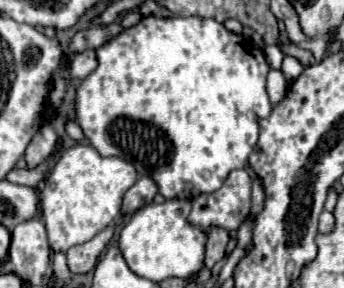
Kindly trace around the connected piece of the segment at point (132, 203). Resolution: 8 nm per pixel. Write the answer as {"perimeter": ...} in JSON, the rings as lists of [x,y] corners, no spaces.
{"perimeter":[[[140,177],[124,195],[124,203],[122,203],[122,213],[124,215],[132,215],[134,211],[138,211],[144,205],[150,205],[154,195],[158,193],[158,185],[150,179],[150,177]]]}

